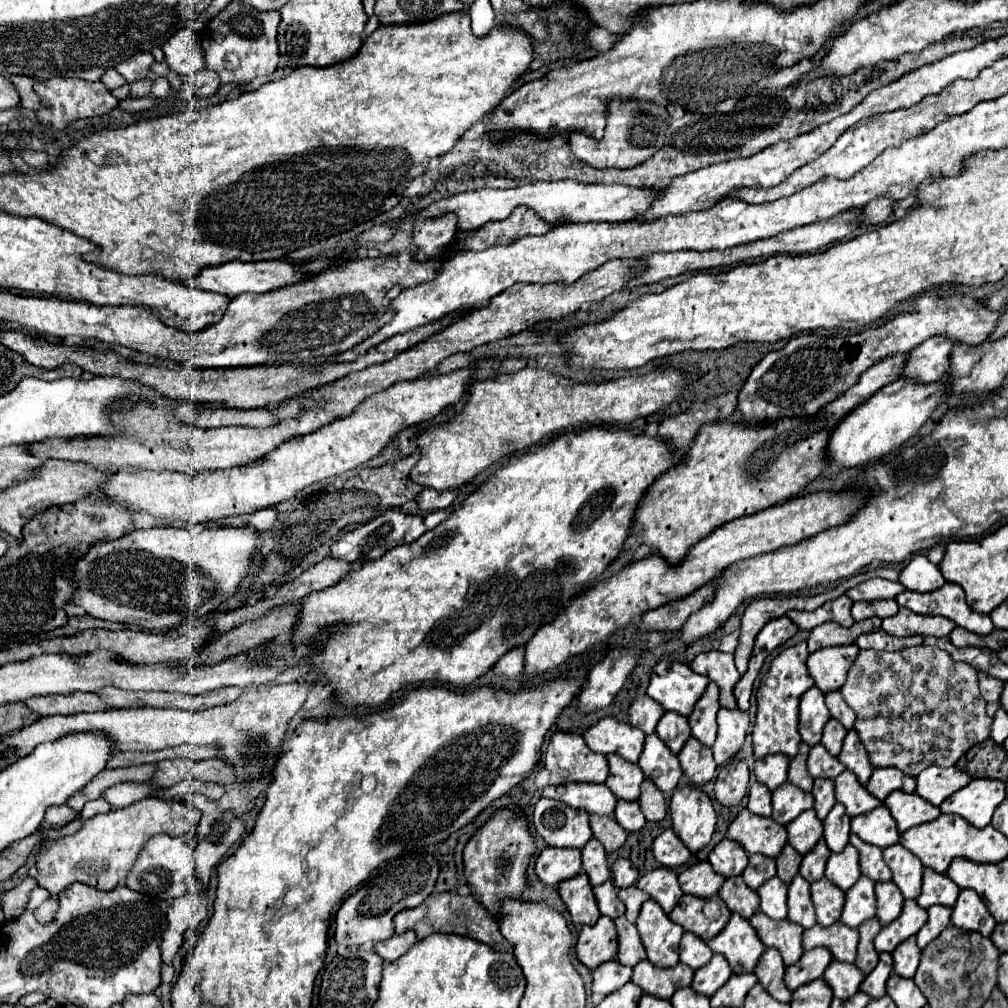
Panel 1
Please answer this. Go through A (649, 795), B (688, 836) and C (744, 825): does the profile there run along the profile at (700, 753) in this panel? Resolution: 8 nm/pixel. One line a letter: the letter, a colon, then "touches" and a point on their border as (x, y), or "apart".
A: apart
B: touches (693, 785)
C: apart

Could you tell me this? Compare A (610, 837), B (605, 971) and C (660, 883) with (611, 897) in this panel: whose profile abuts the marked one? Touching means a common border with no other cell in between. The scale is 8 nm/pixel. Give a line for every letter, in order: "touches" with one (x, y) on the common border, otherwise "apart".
A: apart
B: apart
C: apart

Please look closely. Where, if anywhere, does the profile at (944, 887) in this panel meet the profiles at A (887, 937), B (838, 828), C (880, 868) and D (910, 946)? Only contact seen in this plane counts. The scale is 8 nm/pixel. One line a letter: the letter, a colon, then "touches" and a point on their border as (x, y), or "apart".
A: touches (919, 905)
B: apart
C: apart
D: apart

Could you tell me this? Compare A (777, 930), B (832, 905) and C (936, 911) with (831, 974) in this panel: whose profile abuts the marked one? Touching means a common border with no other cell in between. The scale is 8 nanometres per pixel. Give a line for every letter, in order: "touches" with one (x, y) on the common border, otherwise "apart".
A: apart
B: apart
C: apart

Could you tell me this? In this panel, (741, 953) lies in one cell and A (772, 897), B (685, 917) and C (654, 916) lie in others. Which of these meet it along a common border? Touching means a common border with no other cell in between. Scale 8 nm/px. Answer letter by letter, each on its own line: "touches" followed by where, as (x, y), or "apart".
A: apart
B: touches (721, 929)
C: apart

